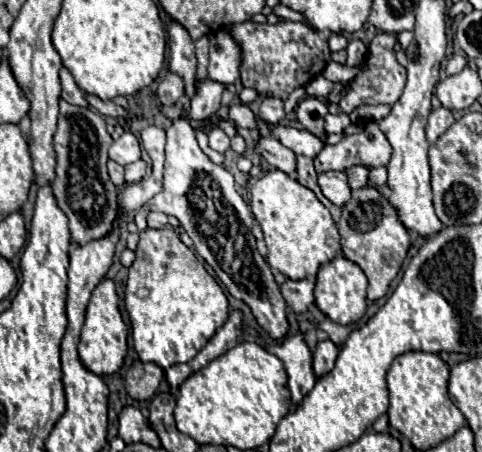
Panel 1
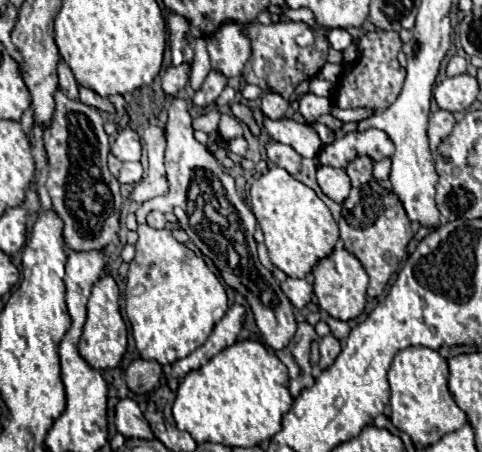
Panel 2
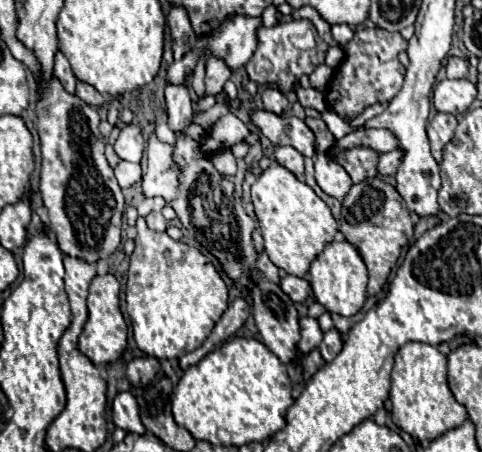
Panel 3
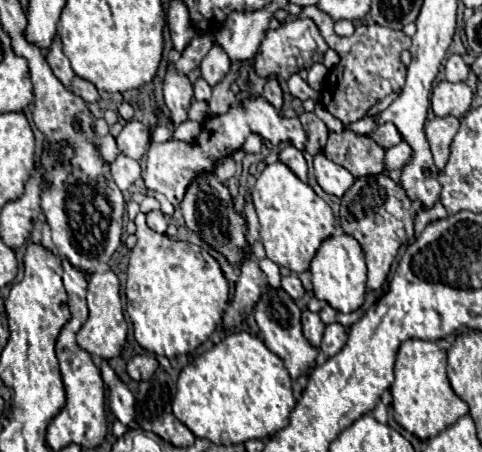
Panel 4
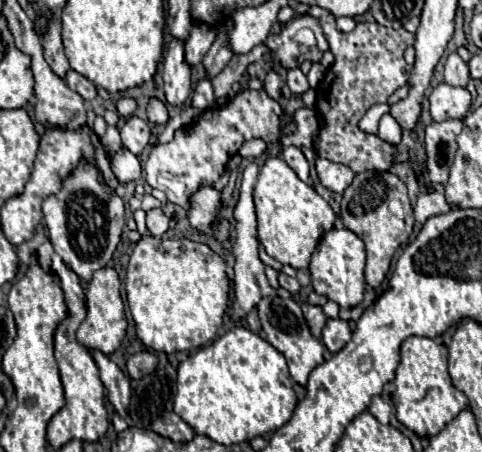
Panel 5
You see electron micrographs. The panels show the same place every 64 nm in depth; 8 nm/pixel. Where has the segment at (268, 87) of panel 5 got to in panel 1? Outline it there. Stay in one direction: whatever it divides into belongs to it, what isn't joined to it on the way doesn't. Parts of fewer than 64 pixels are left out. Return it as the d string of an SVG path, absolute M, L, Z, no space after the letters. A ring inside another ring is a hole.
M272 96L264 98L258 116L260 116L264 122L268 122L268 124L278 124L278 122L282 122L282 120L286 118L284 102L282 102L280 98L272 98Z

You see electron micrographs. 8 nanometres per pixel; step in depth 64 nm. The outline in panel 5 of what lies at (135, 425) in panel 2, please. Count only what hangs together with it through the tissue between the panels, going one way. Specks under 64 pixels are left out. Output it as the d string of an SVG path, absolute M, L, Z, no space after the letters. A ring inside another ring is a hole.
M90 348L90 354L94 356L98 368L100 368L100 380L106 386L108 392L108 400L112 402L112 406L116 408L116 412L120 412L120 416L126 416L126 408L128 408L128 400L132 396L130 390L130 382L124 376L124 372L100 350Z

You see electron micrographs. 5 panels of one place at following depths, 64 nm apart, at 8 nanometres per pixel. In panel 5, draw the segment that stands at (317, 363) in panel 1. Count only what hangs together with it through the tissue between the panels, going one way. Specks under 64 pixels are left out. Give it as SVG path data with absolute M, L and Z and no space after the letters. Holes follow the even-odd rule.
M330 318L322 330L322 342L326 344L326 348L334 354L338 352L352 336L350 330L350 322L342 320L342 318Z

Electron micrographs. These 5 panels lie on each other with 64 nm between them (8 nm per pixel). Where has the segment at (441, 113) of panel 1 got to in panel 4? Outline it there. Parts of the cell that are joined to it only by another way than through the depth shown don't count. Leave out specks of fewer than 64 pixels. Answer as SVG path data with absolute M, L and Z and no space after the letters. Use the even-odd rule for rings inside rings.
M454 116L434 118L426 124L426 138L434 156L434 166L438 170L438 176L444 174L444 166L450 156L450 144L460 128L460 120Z

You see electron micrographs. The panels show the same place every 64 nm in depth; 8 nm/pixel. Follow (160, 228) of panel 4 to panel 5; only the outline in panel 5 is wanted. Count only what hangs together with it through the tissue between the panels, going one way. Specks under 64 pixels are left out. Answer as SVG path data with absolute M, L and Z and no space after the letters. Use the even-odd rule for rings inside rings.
M160 208L146 212L146 228L154 238L160 238L168 230L168 218Z

